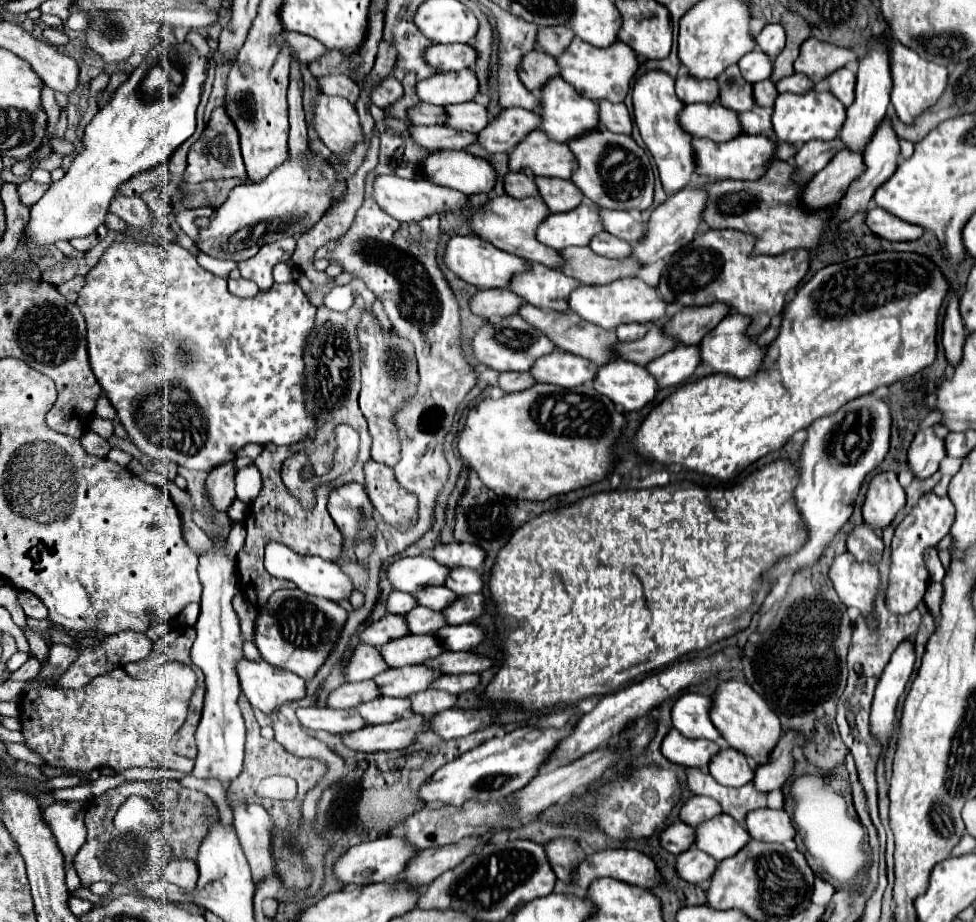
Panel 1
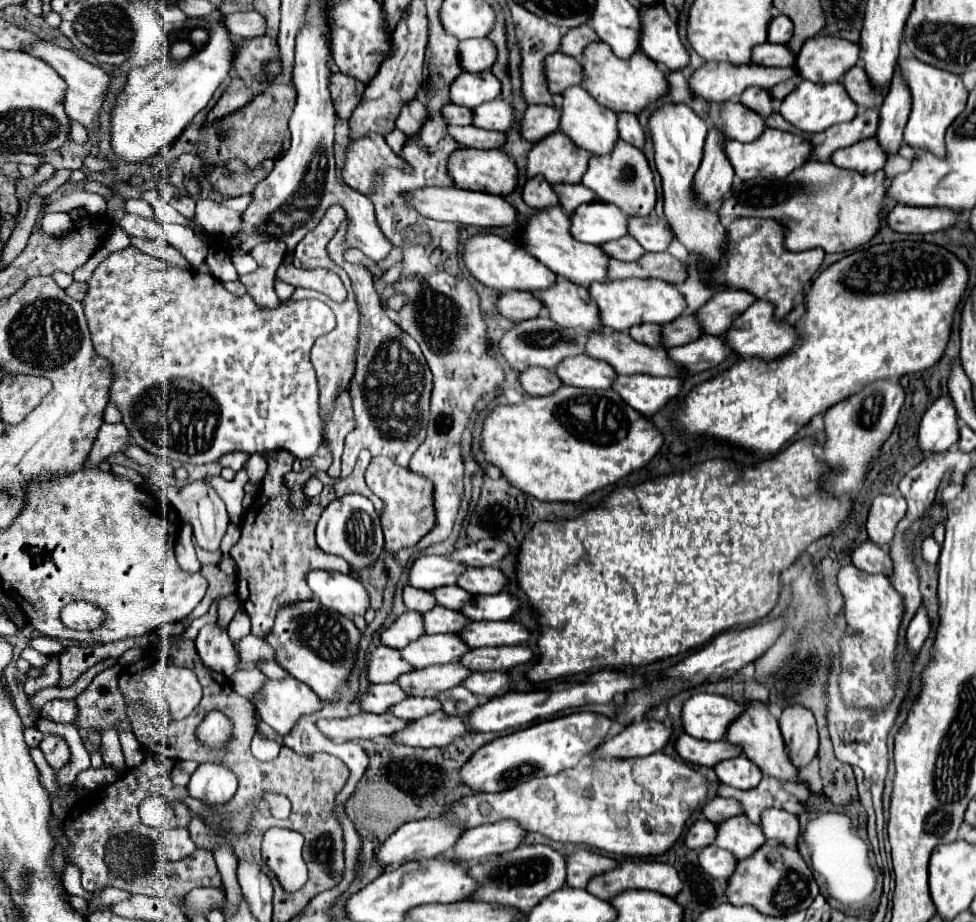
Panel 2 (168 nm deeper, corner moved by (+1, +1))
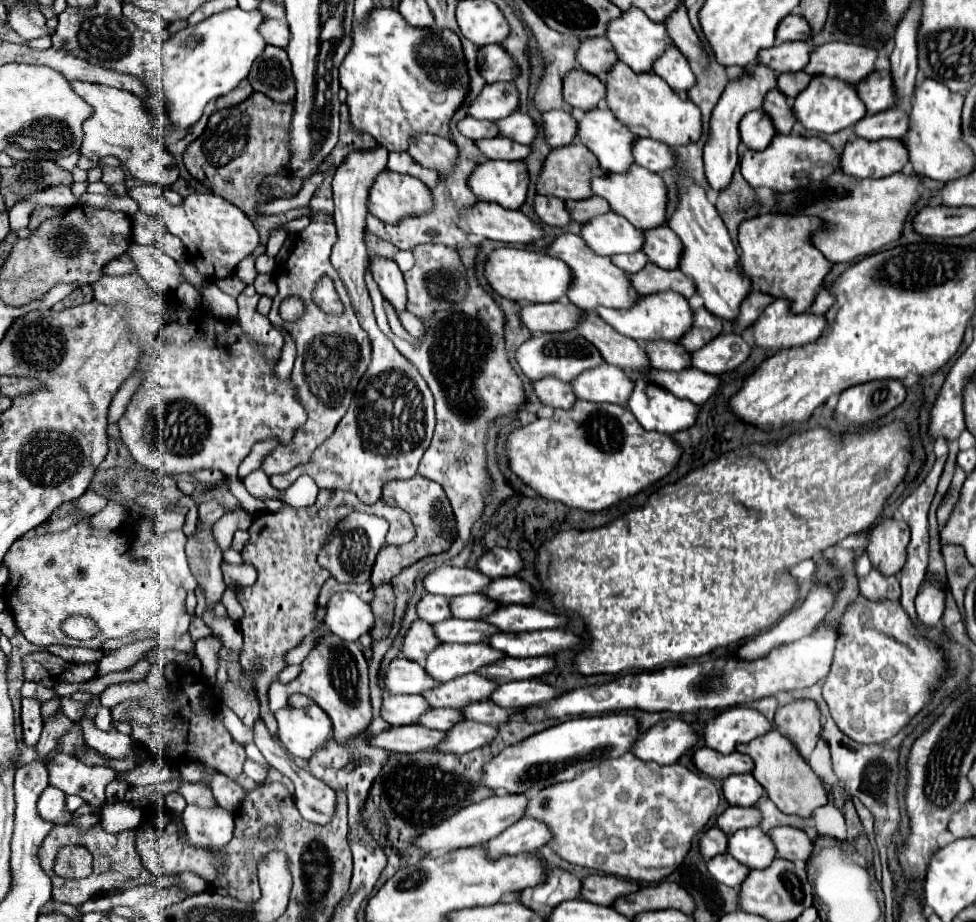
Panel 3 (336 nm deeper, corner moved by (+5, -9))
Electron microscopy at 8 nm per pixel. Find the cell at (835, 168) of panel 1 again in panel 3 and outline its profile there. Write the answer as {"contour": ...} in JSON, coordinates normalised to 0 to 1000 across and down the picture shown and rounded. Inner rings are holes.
{"contour":[[[875,150],[867,156],[863,165],[863,187],[877,191],[877,193],[906,193],[912,189],[918,189],[926,182],[930,176],[930,163],[926,158],[926,152],[885,152],[885,150]]]}

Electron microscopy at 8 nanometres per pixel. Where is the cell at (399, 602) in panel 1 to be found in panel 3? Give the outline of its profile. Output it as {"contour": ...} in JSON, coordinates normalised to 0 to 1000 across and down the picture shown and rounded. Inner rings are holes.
{"contour":[[[436,644],[430,653],[428,653],[428,668],[441,677],[453,675],[463,670],[461,664],[461,651],[457,646],[445,646],[445,644]]]}

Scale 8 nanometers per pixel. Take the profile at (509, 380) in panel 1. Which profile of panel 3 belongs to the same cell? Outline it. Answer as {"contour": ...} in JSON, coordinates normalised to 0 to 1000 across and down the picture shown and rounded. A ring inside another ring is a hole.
{"contour":[[[555,410],[547,414],[547,423],[557,438],[564,438],[568,443],[578,443],[578,445],[588,443],[590,427],[586,423],[586,416],[582,414],[576,414],[572,410]]]}

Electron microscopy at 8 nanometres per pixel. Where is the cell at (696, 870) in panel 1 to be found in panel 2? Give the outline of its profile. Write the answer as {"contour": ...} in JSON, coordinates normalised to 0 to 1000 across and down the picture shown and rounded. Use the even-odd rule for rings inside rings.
{"contour":[[[732,915],[723,918],[715,926],[717,939],[730,950],[730,952],[740,952],[744,954],[750,948],[750,941],[754,941],[754,931],[748,924],[742,924],[734,920]]]}

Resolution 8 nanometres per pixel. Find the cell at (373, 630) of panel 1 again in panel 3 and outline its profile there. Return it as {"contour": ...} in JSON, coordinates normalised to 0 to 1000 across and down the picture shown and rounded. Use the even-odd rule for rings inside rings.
{"contour":[[[426,672],[422,677],[422,681],[418,683],[416,692],[414,692],[414,711],[424,716],[424,718],[432,718],[436,716],[436,711],[451,701],[451,692],[445,688],[443,677],[439,677],[436,672]]]}

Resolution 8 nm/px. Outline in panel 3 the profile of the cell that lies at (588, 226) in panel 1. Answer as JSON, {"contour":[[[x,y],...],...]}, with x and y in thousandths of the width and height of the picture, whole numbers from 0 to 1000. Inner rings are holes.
{"contour":[[[623,230],[600,241],[596,247],[596,258],[615,278],[654,273],[662,265],[660,249],[648,245],[631,230]]]}

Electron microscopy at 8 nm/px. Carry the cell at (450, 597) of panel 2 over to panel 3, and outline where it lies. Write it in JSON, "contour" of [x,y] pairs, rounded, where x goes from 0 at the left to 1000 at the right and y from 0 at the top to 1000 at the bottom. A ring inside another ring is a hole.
{"contour":[[[482,644],[482,646],[467,646],[461,649],[463,666],[465,670],[477,670],[477,672],[494,672],[500,666],[504,666],[512,655],[502,651],[496,644]]]}

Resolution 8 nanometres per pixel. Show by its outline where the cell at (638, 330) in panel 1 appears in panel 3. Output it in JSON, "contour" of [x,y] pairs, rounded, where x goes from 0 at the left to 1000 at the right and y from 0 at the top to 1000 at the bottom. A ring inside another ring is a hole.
{"contour":[[[666,371],[662,373],[668,397],[674,401],[703,401],[709,399],[709,384],[695,371]]]}

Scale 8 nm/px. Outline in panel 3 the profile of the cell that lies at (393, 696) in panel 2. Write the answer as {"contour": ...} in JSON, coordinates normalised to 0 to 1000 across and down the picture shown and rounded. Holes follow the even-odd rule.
{"contour":[[[414,753],[414,755],[398,755],[391,764],[391,777],[402,787],[424,785],[428,779],[441,770],[441,764],[434,755]]]}

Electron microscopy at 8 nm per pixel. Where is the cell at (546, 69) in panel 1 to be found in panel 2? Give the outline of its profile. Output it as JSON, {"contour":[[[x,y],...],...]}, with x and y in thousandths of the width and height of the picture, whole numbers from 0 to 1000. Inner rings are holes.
{"contour":[[[576,56],[561,59],[557,63],[557,80],[561,98],[566,102],[574,102],[576,95],[594,91],[594,67]]]}

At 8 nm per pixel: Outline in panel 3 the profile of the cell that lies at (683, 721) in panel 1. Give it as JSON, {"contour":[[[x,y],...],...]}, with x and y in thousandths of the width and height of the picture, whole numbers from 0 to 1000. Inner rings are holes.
{"contour":[[[754,766],[748,768],[723,785],[721,805],[725,811],[740,818],[750,818],[756,807],[766,807],[768,803],[791,792],[791,785],[773,768]]]}

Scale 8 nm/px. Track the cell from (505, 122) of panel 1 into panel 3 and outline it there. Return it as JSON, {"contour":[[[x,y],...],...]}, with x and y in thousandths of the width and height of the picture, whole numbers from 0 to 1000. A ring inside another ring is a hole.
{"contour":[[[564,119],[557,121],[557,145],[566,161],[576,161],[588,154],[592,143],[592,132],[584,121],[578,119]]]}

